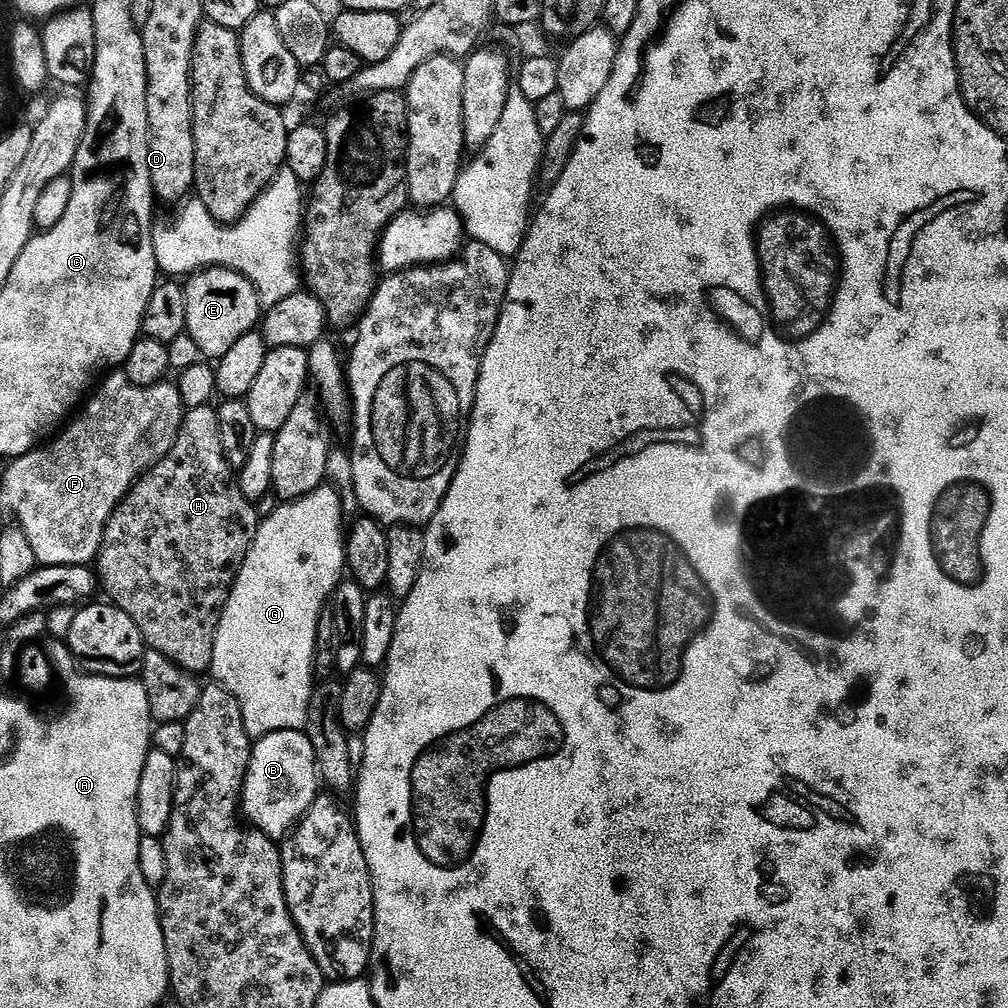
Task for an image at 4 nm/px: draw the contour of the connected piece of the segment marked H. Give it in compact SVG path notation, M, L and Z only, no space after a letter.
M190 408L183 413L184 421L172 449L127 489L128 497L109 514L94 563L99 587L102 592L104 588L108 595L105 597L127 616L131 627L138 630L139 639L144 639L151 651L160 652L189 674L209 667L210 625L225 599L230 569L242 552L236 504L219 472L222 456L217 451L218 419L210 409Z

